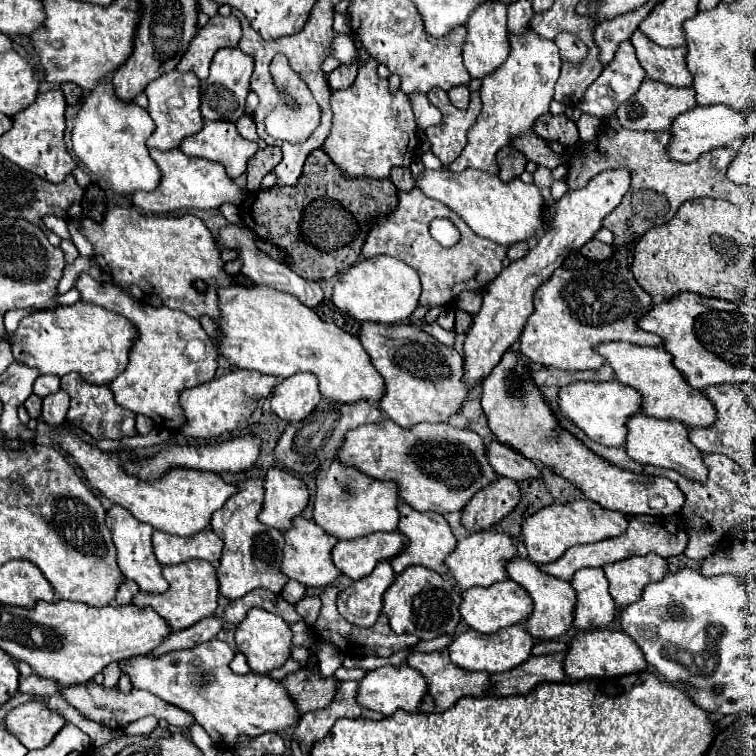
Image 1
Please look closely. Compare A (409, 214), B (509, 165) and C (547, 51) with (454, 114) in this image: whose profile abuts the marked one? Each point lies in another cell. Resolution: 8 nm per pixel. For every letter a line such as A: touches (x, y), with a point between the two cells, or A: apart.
A: apart
B: apart
C: touches (469, 130)

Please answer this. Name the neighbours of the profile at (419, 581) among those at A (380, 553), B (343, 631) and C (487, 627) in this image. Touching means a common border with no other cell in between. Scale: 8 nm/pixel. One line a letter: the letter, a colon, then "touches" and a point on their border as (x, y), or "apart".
A: apart
B: touches (394, 631)
C: touches (458, 607)

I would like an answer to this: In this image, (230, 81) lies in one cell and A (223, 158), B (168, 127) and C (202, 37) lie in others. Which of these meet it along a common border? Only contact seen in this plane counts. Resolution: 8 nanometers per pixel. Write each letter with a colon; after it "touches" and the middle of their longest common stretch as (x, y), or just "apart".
A: touches (219, 120)
B: touches (199, 102)
C: touches (214, 56)

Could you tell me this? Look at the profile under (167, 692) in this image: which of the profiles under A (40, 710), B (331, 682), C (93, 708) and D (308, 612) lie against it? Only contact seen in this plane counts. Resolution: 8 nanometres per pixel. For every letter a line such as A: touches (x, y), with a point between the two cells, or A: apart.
A: apart
B: touches (291, 696)
C: touches (166, 701)
D: apart

